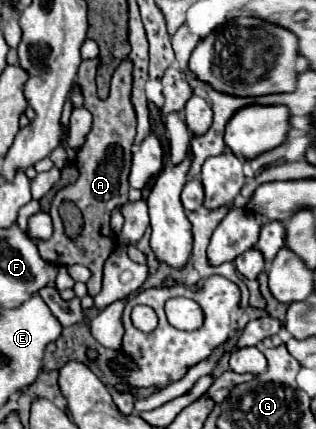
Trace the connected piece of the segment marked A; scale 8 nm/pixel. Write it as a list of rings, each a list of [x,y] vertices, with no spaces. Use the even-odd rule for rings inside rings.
[[[98,58],[94,60],[84,60],[80,64],[80,70],[76,74],[74,84],[80,86],[80,92],[84,96],[84,108],[88,108],[94,116],[92,122],[92,130],[86,138],[86,144],[78,150],[78,158],[76,158],[76,168],[80,172],[80,178],[74,184],[64,186],[52,200],[52,210],[50,216],[54,220],[54,234],[50,240],[40,242],[38,244],[38,252],[40,256],[50,262],[52,266],[70,266],[70,264],[84,264],[92,276],[86,282],[88,286],[88,294],[94,298],[100,292],[100,284],[102,284],[102,264],[104,260],[110,256],[110,252],[116,246],[116,236],[112,236],[112,228],[110,228],[110,214],[112,210],[124,206],[128,202],[128,170],[130,170],[130,160],[132,160],[132,138],[136,136],[136,114],[132,110],[132,102],[130,102],[130,92],[132,92],[132,64],[128,60],[124,60],[114,76],[112,76],[112,86],[110,86],[110,96],[108,100],[100,100],[96,96],[96,66],[98,66]],[[64,200],[74,202],[82,214],[84,214],[84,222],[86,222],[86,230],[76,238],[70,240],[64,234],[64,224],[58,216],[58,208]]]

